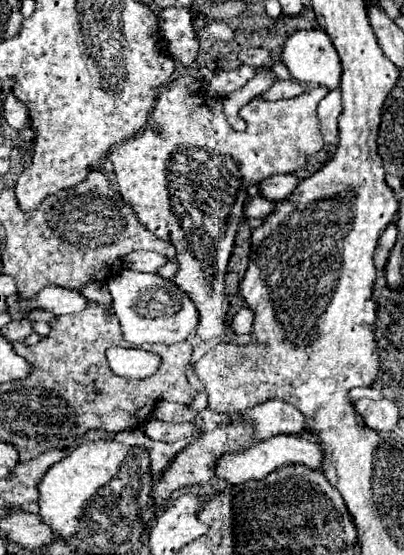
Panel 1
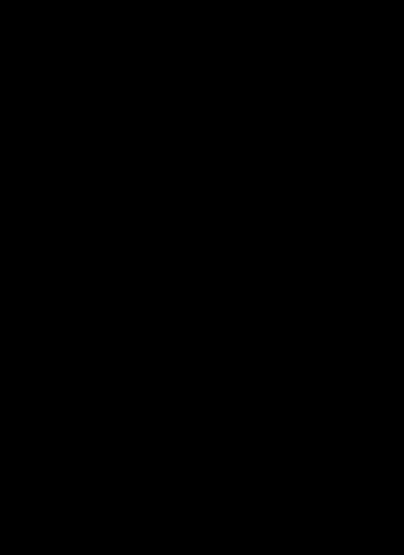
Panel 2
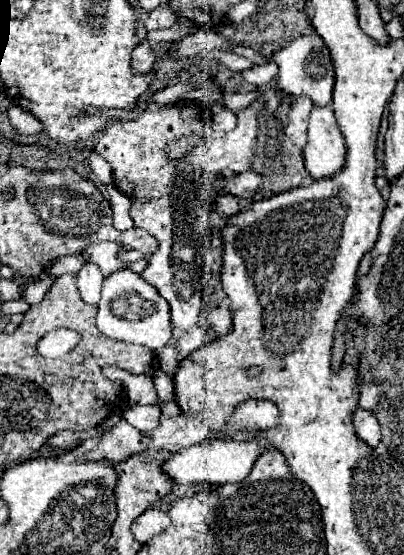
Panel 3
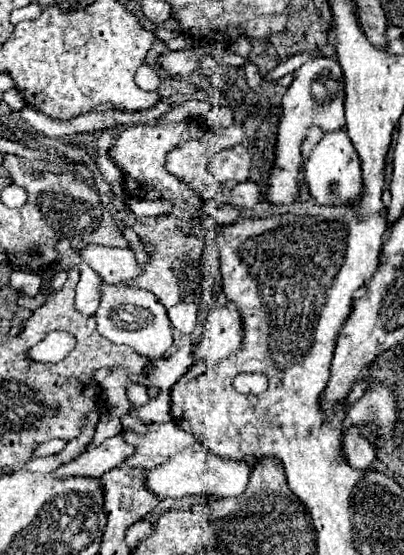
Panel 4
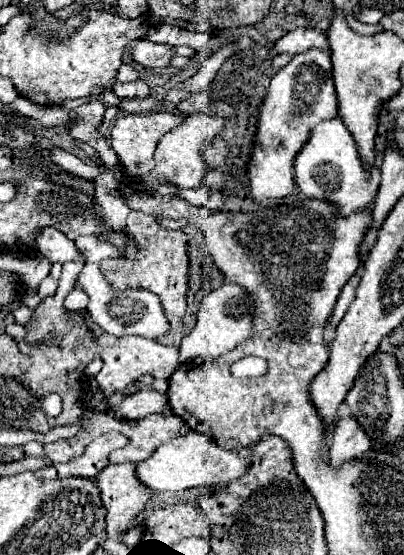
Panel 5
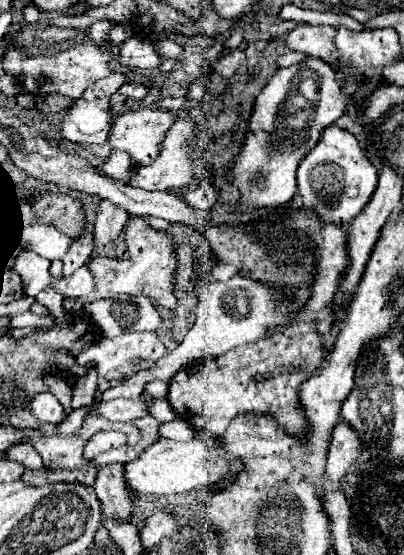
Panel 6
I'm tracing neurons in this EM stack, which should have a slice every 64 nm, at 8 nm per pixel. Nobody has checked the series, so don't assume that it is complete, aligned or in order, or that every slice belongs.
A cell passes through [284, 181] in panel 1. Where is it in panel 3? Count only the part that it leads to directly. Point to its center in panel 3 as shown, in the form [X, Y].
[247, 187]

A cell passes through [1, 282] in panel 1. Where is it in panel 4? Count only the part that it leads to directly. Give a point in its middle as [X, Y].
[27, 302]

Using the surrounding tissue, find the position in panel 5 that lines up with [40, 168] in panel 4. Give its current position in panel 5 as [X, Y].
[31, 163]

